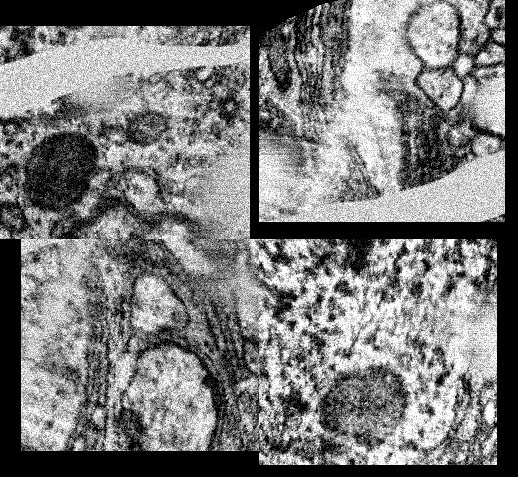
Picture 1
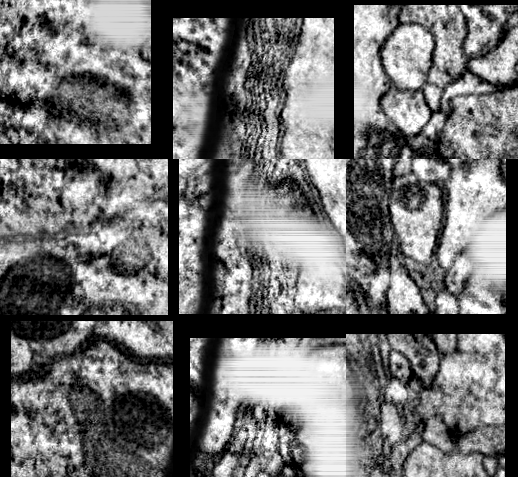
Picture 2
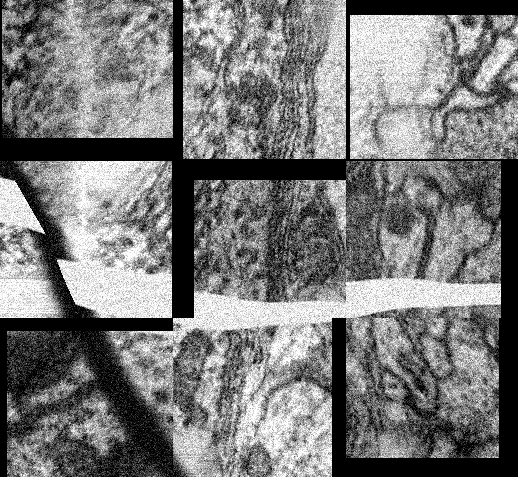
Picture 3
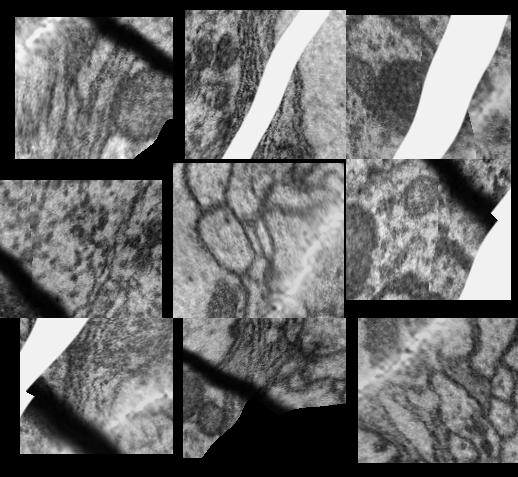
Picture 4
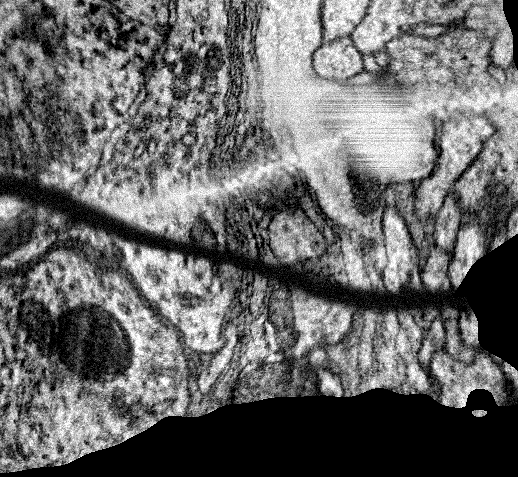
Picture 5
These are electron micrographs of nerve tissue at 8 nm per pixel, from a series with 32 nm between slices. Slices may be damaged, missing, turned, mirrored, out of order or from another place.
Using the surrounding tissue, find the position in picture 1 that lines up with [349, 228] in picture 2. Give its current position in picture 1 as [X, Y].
[193, 242]

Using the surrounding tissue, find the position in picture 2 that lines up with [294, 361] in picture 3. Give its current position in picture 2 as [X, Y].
[324, 303]

